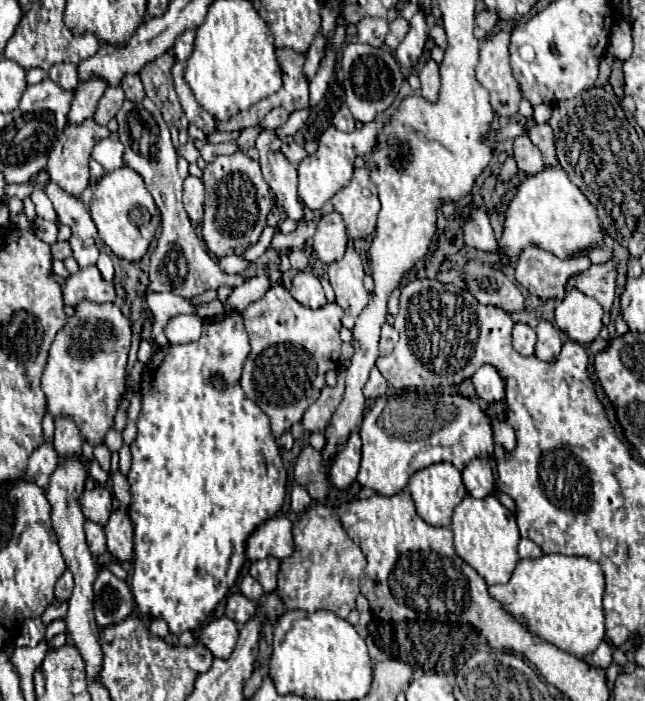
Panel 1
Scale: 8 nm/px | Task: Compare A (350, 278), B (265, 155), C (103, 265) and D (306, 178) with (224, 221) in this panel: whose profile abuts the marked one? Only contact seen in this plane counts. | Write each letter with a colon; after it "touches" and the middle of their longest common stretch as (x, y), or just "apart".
A: apart
B: touches (263, 177)
C: apart
D: apart

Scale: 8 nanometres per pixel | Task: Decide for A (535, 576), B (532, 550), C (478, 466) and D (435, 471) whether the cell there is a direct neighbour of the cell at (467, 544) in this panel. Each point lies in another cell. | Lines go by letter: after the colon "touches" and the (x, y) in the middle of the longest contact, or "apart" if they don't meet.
A: touches (509, 578)
B: touches (517, 550)
C: touches (480, 497)
D: touches (454, 509)

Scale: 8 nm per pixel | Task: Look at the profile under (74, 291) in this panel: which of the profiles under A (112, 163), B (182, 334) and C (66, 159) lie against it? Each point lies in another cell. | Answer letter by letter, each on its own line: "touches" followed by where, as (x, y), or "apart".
A: apart
B: apart
C: apart

